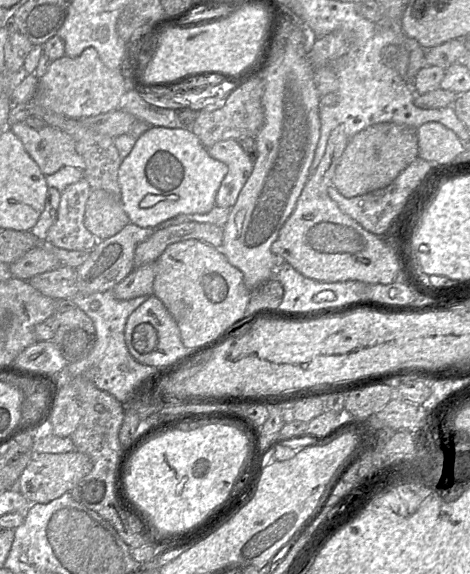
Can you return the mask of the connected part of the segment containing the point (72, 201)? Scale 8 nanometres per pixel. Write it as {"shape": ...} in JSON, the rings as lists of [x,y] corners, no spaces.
{"shape":[[[84,178],[68,185],[60,195],[54,224],[47,233],[47,241],[66,250],[91,251],[98,239],[84,225],[85,205],[91,187]]]}

